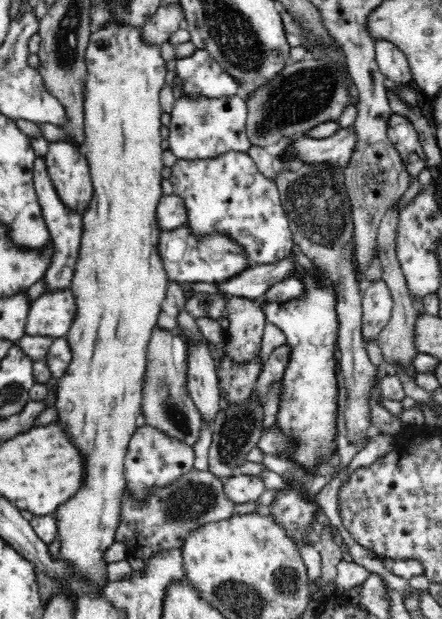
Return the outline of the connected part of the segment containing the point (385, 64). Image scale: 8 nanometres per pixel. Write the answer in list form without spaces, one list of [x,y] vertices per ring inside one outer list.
[[[385,40],[376,41],[376,62],[381,73],[396,88],[411,86],[414,79],[407,56],[392,43]]]

